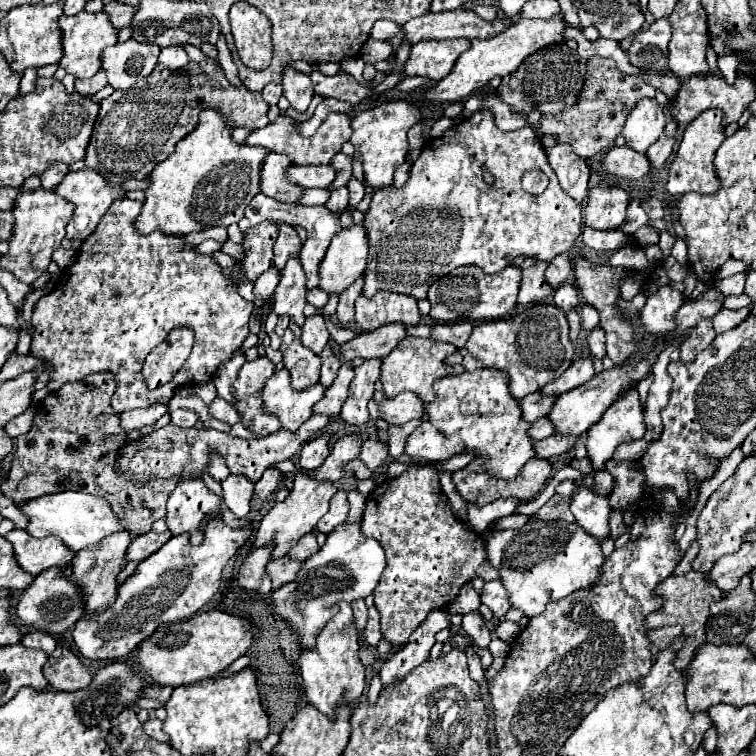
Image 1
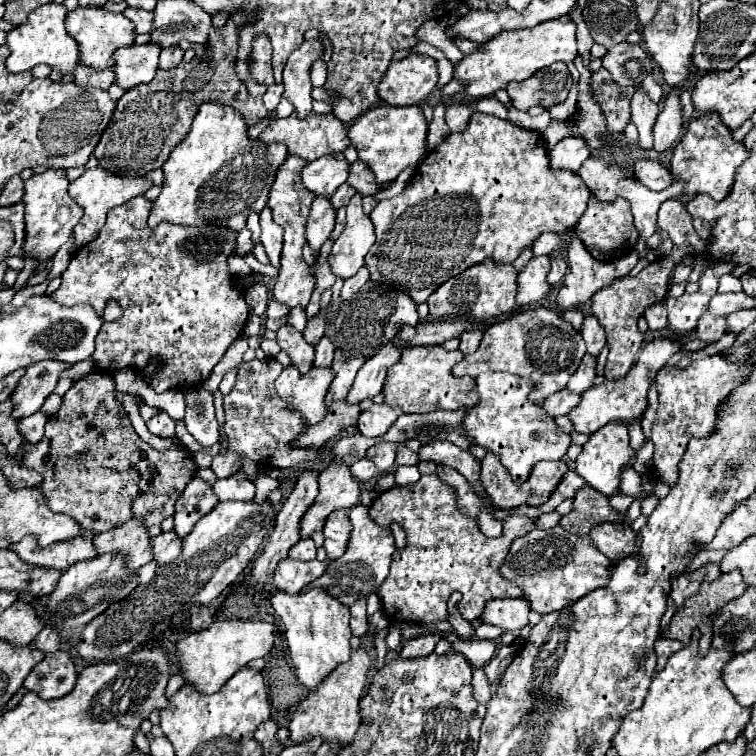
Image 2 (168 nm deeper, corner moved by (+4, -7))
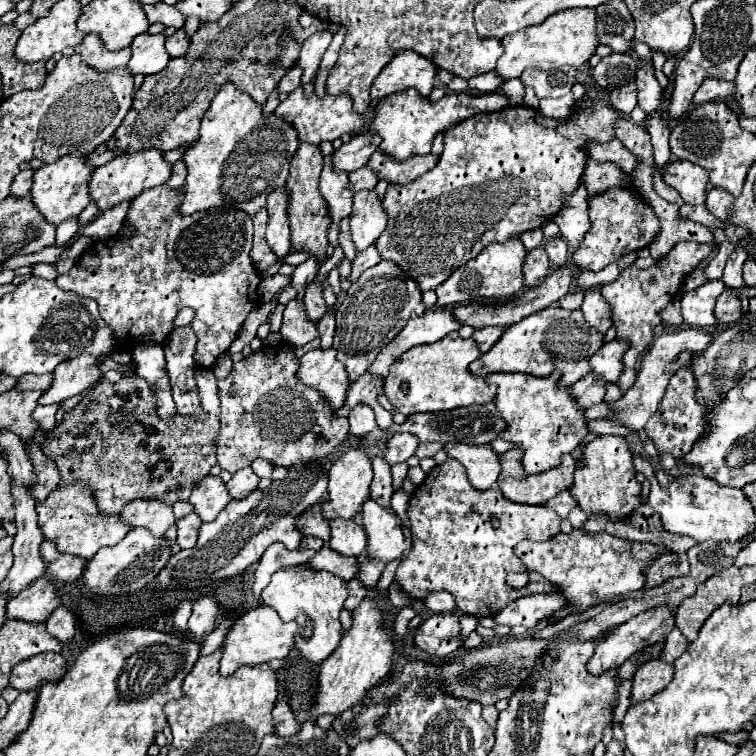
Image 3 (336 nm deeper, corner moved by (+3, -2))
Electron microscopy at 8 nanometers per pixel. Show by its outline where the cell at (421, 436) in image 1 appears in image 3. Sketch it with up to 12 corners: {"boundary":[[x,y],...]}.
{"boundary":[[449,442],[447,456],[459,460],[477,490],[499,476],[499,454],[489,444]]}

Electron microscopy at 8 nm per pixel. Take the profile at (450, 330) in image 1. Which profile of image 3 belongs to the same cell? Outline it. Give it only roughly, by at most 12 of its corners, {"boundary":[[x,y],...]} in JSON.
{"boundary":[[481,328],[473,334],[481,352],[501,338],[505,328]]}

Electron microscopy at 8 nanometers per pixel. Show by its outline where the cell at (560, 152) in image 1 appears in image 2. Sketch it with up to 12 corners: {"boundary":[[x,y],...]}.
{"boundary":[[566,137],[550,151],[552,169],[578,173],[586,143]]}

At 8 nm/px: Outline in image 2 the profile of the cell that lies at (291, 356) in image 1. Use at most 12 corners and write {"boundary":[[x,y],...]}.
{"boundary":[[292,325],[276,333],[280,349],[306,375],[314,363],[314,347]]}

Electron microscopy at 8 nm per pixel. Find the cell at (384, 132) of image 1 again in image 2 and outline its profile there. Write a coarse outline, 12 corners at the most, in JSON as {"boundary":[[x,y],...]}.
{"boundary":[[380,105],[348,129],[374,179],[426,155],[420,107]]}

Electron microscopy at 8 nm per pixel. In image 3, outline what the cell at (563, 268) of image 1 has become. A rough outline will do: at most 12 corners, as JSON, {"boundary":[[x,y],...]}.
{"boundary":[[561,236],[547,240],[551,268],[565,266],[569,248]]}

